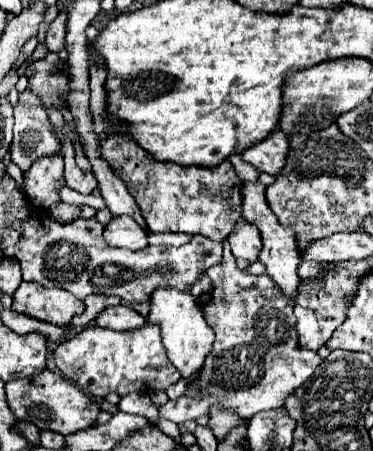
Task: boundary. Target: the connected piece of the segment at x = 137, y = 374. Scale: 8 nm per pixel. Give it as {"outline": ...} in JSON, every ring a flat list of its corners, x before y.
{"outline":[[144,323,136,331,86,327,78,335,62,341,54,351,54,359,66,379,96,397,104,397,110,391,128,395,132,391,148,393,154,389,168,389,180,379,180,373,174,369,166,355,158,325,150,323]]}

